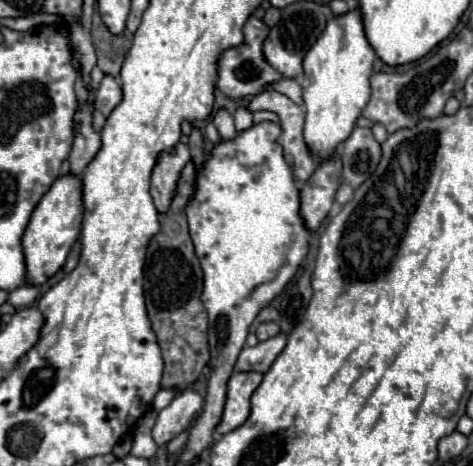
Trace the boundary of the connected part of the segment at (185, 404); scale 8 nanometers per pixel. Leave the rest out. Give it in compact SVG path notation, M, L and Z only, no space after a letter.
M184 390L160 414L152 428L152 438L158 446L166 446L174 436L188 430L196 414L202 410L204 398L194 390Z

